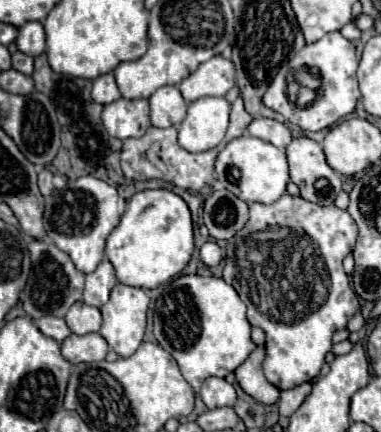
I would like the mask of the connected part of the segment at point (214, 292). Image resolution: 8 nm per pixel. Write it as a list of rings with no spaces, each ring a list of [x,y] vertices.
[[[182,275],[164,285],[154,305],[154,337],[176,359],[182,375],[198,393],[208,377],[226,377],[254,351],[246,305],[224,279]]]

